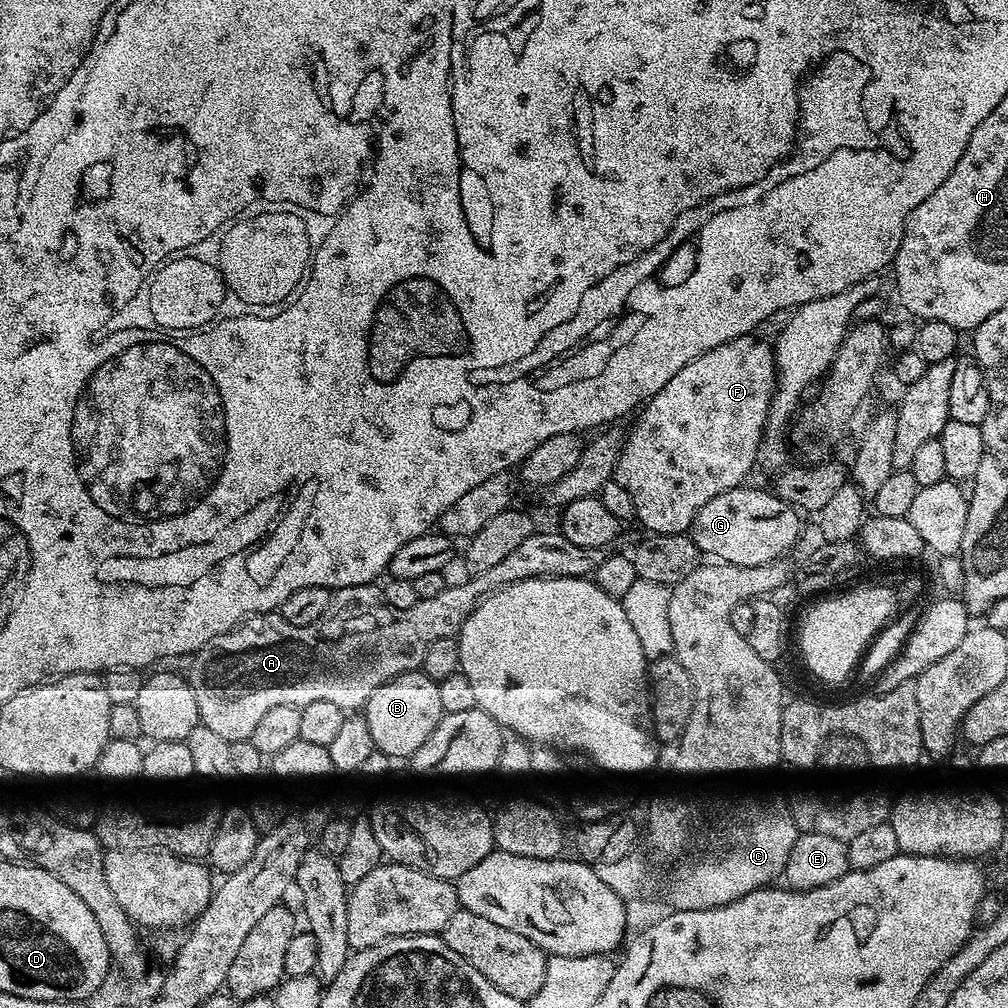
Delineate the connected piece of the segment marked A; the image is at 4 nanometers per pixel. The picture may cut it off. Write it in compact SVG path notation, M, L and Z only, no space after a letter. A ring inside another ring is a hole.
M537 530L530 534L530 538L526 538L521 544L510 553L507 558L502 558L502 562L498 562L490 570L485 572L475 573L465 584L456 584L446 586L442 590L442 594L437 594L435 598L426 598L425 600L417 600L414 606L410 606L410 610L398 610L394 606L385 604L379 599L376 600L372 596L360 596L356 600L356 613L352 613L352 608L346 601L337 599L326 610L326 614L322 614L322 618L318 618L318 622L310 622L310 626L290 626L290 622L282 619L277 619L276 624L268 624L265 628L244 628L248 626L240 626L230 632L224 632L220 636L215 636L214 639L207 644L206 647L195 653L193 658L193 669L190 670L186 677L188 685L194 690L194 698L198 701L198 714L200 722L206 726L210 726L210 730L215 730L221 738L226 738L228 741L234 740L251 740L254 726L258 726L258 722L265 716L274 706L298 706L300 709L305 708L310 702L334 702L338 706L342 706L345 710L360 710L363 709L364 703L370 698L370 694L374 694L374 690L378 690L378 686L382 686L386 682L390 682L395 676L400 676L403 672L414 672L421 667L423 658L426 657L426 650L438 638L446 638L447 636L455 637L459 633L460 627L463 626L464 620L478 605L480 601L488 595L489 592L496 592L499 588L510 586L514 582L522 582L523 580L533 580L539 576L551 578L553 576L579 576L588 578L595 573L596 567L604 561L606 552L602 548L591 548L590 546L578 546L574 542L570 542L570 538L566 538L558 530L552 532L543 532Z

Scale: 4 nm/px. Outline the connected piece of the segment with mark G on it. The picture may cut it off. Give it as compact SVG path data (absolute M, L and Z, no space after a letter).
M748 487L726 490L718 494L718 498L710 498L710 502L698 510L690 535L705 557L753 568L777 563L799 542L801 513L775 491Z

